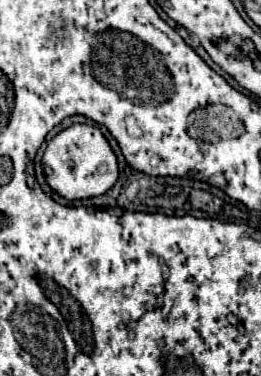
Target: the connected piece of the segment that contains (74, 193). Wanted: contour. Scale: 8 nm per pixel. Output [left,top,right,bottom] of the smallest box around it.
[43,125,119,199]

